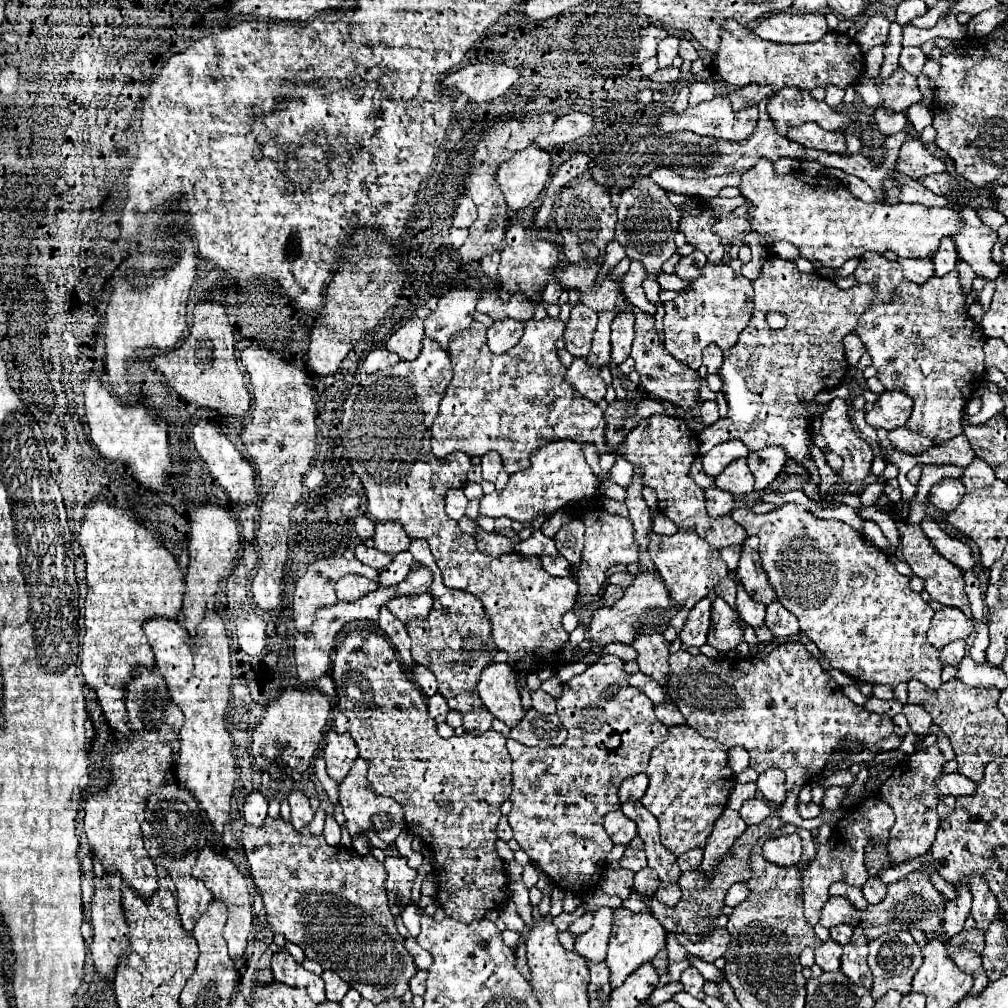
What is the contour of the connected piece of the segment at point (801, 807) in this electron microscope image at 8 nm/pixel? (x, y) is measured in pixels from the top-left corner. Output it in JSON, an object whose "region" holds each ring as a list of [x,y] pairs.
{"region":[[[798,803],[798,813],[804,819],[814,819],[814,817],[820,815],[820,805],[816,805],[816,803]]]}

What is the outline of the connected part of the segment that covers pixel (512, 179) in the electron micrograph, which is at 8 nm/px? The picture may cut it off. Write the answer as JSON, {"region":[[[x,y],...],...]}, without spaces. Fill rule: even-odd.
{"region":[[[534,143],[514,153],[510,161],[500,165],[496,171],[496,183],[508,209],[520,211],[536,201],[550,179],[550,165],[550,155]]]}

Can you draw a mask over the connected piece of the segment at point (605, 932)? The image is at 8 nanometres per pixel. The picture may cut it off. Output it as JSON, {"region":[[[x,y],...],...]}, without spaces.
{"region":[[[602,907],[594,913],[592,927],[586,933],[576,937],[574,951],[578,955],[582,955],[584,959],[588,959],[588,961],[600,963],[606,957],[610,933],[612,933],[612,909]]]}

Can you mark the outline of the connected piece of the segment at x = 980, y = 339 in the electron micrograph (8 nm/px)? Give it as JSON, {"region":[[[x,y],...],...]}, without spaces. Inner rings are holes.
{"region":[[[866,253],[860,259],[858,269],[854,271],[854,277],[858,283],[871,284],[876,287],[876,301],[870,311],[866,311],[860,317],[856,333],[864,341],[872,365],[878,369],[878,379],[884,383],[886,389],[898,389],[908,393],[914,399],[912,415],[906,423],[910,431],[916,431],[924,437],[930,437],[934,445],[944,445],[948,439],[962,435],[962,413],[966,407],[968,397],[980,387],[980,375],[984,379],[984,335],[982,329],[966,315],[960,283],[958,283],[958,271],[952,271],[948,275],[932,277],[926,285],[916,285],[906,279],[900,279],[894,283],[894,267],[898,267],[898,261],[888,261],[878,253]],[[894,289],[900,289],[902,299],[896,303],[888,303],[888,297]]]}

